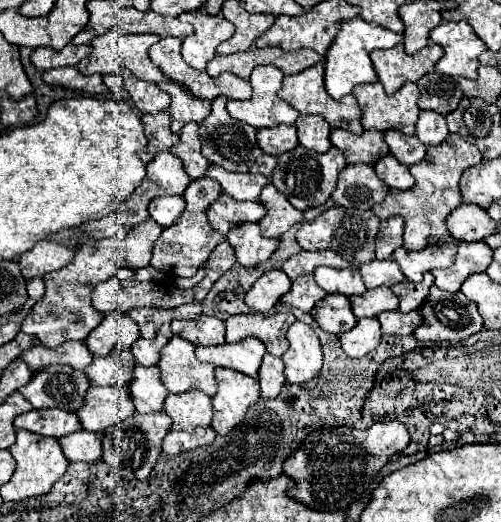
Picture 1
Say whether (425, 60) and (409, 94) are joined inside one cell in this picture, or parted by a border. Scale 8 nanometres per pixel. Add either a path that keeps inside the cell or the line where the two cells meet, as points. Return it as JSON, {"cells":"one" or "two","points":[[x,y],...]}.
{"cells":"two","points":[[379,80],[383,84],[385,93],[388,94],[395,93],[395,91],[398,91],[403,85],[405,85],[405,83],[416,82]]}

